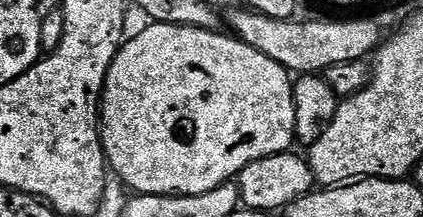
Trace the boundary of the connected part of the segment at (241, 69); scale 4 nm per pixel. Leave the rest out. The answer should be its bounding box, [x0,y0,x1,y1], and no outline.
[99,22,297,195]

